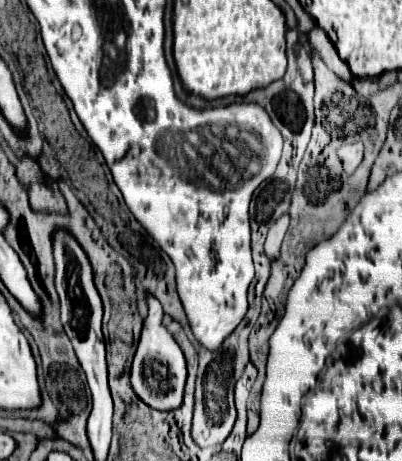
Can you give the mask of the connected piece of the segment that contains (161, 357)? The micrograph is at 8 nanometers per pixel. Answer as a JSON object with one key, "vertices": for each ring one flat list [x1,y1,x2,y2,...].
{"vertices":[[148,295,146,303,148,303,148,319,143,322,136,355,132,361,130,381,132,381,136,395,146,405,150,405,152,409,172,411,182,405,184,381,186,381,186,361,184,361,184,355,173,335,162,325,164,313,162,313,160,301,154,295]]}

